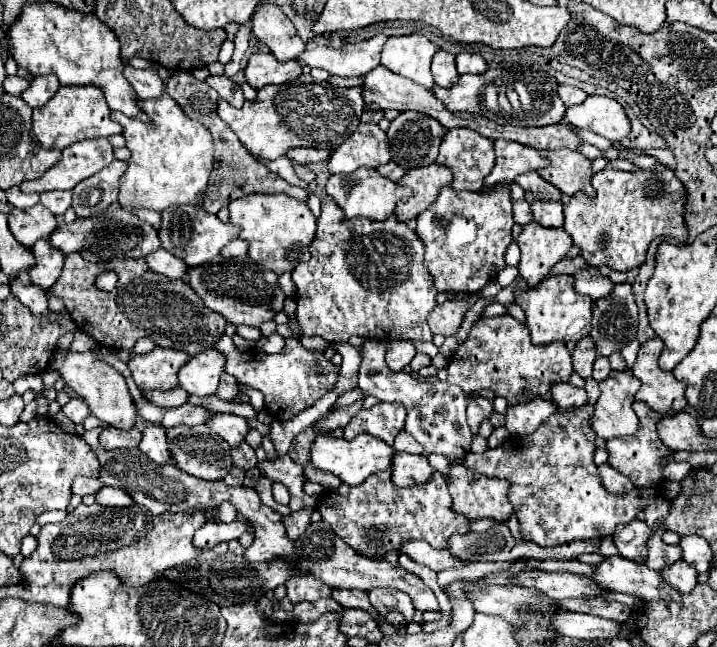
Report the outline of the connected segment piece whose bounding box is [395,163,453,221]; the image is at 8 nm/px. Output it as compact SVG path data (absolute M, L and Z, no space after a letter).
M437 163L407 171L399 183L411 187L413 193L409 199L399 201L399 205L395 209L395 217L399 221L407 221L411 217L417 217L423 209L427 209L427 205L431 205L437 199L441 187L451 185L451 181L453 181L451 171L443 165L437 165Z

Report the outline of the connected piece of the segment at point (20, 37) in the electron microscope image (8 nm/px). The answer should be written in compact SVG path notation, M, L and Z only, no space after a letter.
M51 1L25 3L23 13L7 29L7 45L19 67L25 67L29 75L57 75L61 85L95 85L103 91L111 111L121 111L127 117L149 121L149 117L137 105L137 93L123 77L123 61L119 55L119 39L107 25L95 15L75 13L63 9Z

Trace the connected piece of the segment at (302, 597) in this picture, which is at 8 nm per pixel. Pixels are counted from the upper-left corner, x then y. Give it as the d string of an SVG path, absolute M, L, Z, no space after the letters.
M311 573L295 575L285 581L287 587L287 599L291 603L303 603L303 601L317 601L321 597L331 597L333 589L325 585L321 579L315 579Z

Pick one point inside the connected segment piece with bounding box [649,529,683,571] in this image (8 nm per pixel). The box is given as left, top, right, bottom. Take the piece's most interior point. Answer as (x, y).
(661, 555)

